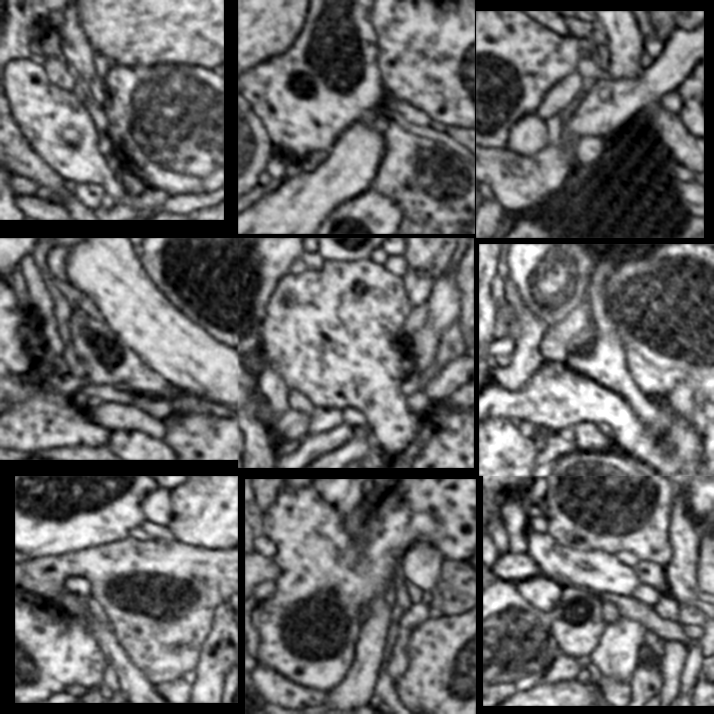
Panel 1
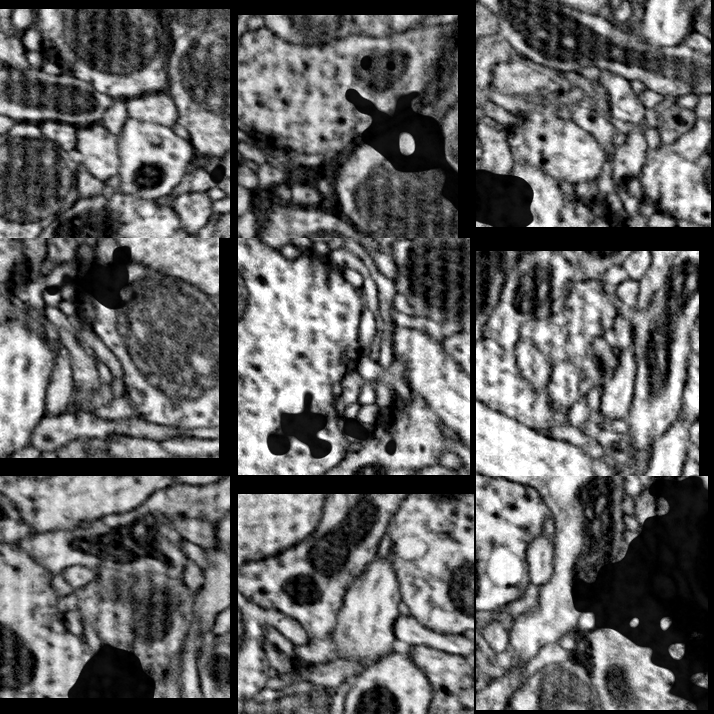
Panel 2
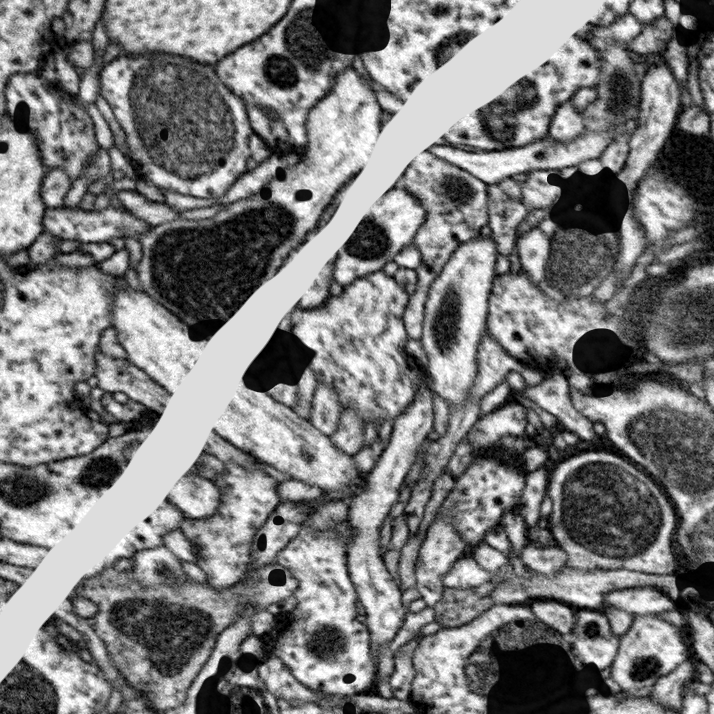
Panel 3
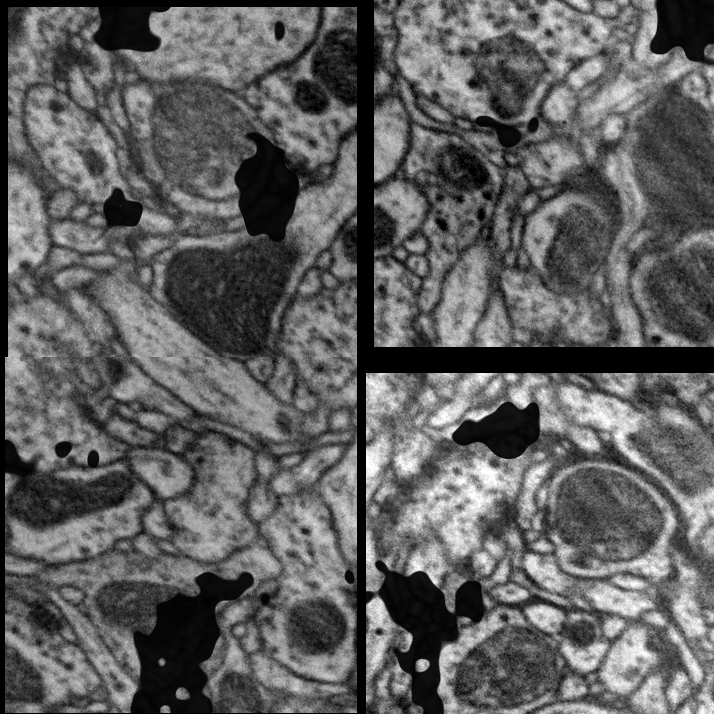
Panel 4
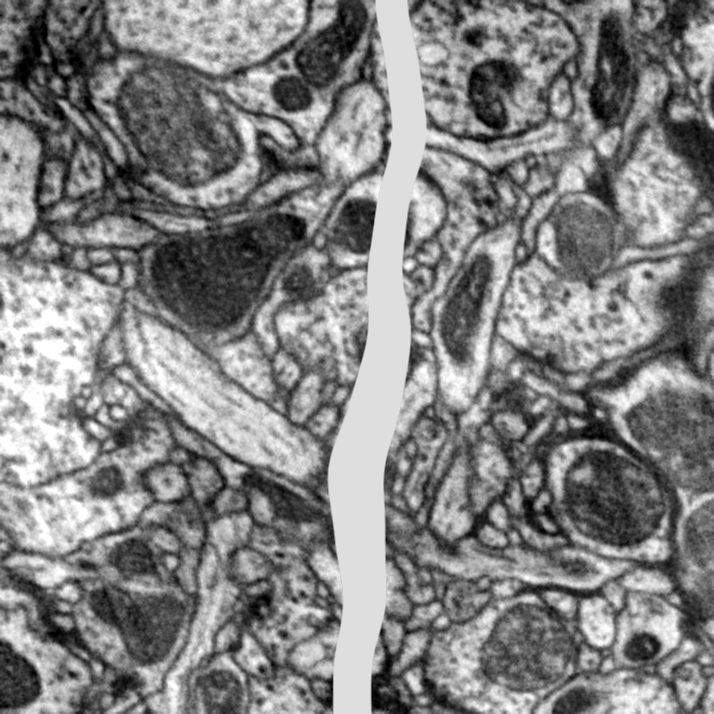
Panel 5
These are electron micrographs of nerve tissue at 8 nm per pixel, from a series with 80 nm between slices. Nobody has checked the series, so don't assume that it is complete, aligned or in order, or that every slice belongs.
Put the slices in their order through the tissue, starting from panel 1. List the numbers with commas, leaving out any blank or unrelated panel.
1, 4, 3, 5, 2

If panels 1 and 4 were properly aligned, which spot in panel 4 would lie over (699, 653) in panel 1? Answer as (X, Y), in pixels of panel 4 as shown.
(701, 677)

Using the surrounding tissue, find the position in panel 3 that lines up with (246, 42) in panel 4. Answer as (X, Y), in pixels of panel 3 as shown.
(219, 18)

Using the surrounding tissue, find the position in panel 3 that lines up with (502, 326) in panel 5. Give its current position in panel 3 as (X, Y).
(490, 334)

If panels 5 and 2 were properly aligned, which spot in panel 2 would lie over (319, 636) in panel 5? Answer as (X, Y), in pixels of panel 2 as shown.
(569, 149)

